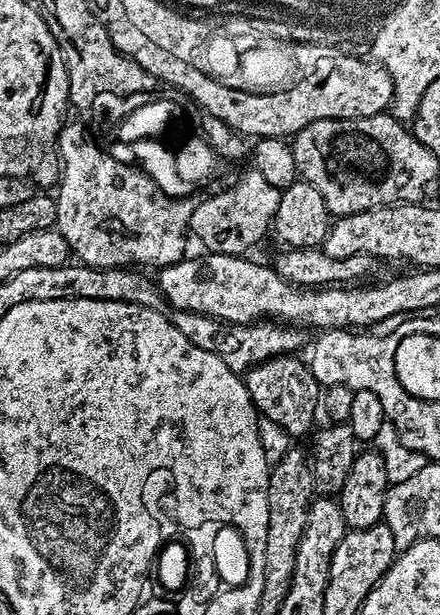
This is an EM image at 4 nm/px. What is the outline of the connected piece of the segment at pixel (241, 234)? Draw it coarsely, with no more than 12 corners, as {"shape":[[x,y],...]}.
{"shape":[[250,168],[198,200],[189,233],[245,255],[270,232],[281,189]]}

